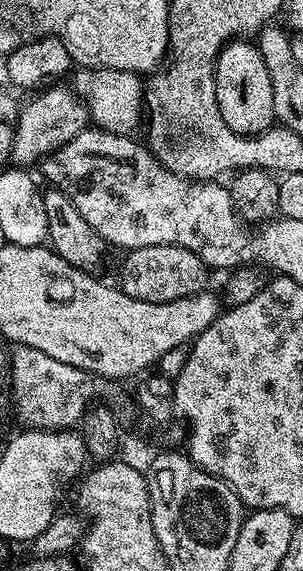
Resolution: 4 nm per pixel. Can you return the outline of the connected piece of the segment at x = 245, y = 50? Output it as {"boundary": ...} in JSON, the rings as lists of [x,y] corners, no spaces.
{"boundary":[[[234,38],[223,44],[214,62],[214,77],[220,118],[228,122],[228,130],[241,136],[258,136],[272,127],[275,123],[272,78],[268,78],[268,66],[264,66],[257,43],[246,38]]]}

